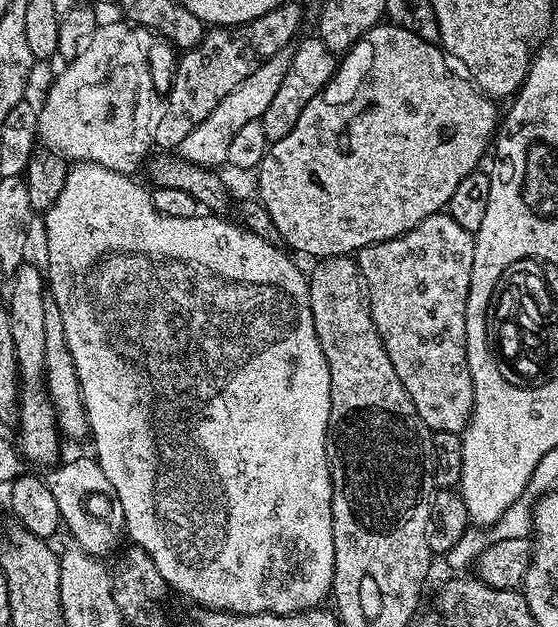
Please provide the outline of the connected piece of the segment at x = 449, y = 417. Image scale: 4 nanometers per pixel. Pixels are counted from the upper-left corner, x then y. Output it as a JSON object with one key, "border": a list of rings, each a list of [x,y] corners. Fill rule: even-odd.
{"border":[[[438,213],[419,221],[406,235],[372,243],[355,255],[375,329],[387,349],[387,357],[391,357],[391,365],[395,365],[395,373],[399,373],[399,381],[403,381],[403,389],[407,389],[430,432],[464,432],[473,412],[473,382],[467,369],[465,348],[465,314],[471,265],[475,261],[474,238],[474,232],[463,229],[459,221],[447,213]]]}

